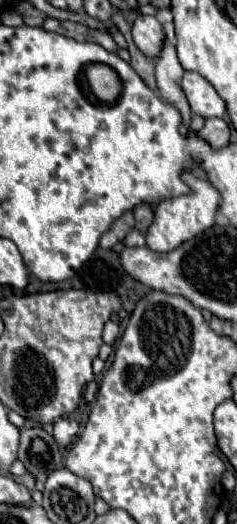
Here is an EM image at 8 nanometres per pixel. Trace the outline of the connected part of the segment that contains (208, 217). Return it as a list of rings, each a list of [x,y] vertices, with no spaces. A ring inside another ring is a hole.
[[[191,173],[183,175],[183,181],[193,189],[193,195],[181,195],[173,199],[165,199],[155,207],[155,219],[153,225],[149,227],[145,239],[147,247],[159,253],[167,253],[177,249],[177,245],[193,239],[197,233],[203,233],[205,229],[215,225],[215,213],[219,205],[219,193],[217,189],[203,177],[195,177]]]

